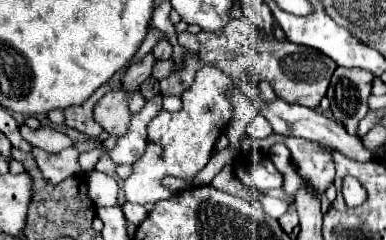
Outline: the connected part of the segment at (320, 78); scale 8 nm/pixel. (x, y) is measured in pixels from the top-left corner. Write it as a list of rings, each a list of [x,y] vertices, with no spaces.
[[[246,18],[230,20],[230,24],[226,24],[226,28],[220,34],[182,32],[182,34],[178,34],[178,44],[184,48],[182,64],[174,62],[170,76],[160,80],[160,90],[166,96],[182,96],[182,92],[186,92],[186,88],[190,88],[196,72],[202,66],[214,62],[224,74],[228,74],[234,80],[234,84],[238,84],[238,78],[242,74],[248,74],[248,76],[252,76],[252,80],[256,84],[260,80],[268,80],[272,84],[276,96],[278,98],[282,96],[282,100],[286,100],[290,104],[318,108],[322,96],[328,90],[330,78],[332,78],[334,70],[338,68],[338,64],[334,60],[330,60],[328,56],[322,56],[322,52],[318,52],[314,48],[298,46],[288,40],[278,42],[276,38],[266,40],[266,36],[262,32],[258,32],[256,28],[252,28]]]

